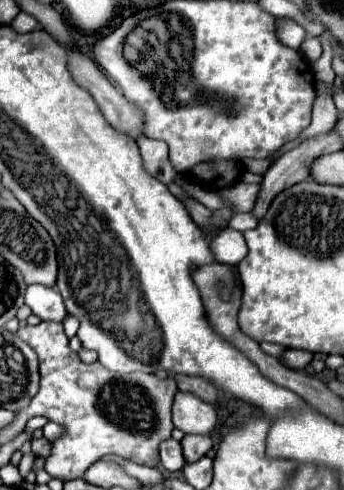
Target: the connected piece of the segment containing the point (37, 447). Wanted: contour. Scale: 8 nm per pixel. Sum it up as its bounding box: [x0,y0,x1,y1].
[31,437,51,457]

